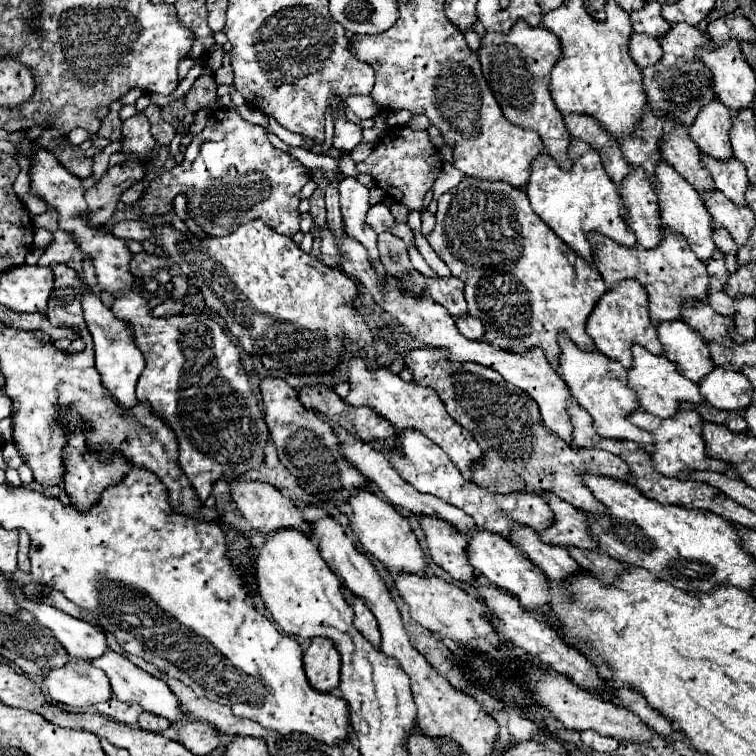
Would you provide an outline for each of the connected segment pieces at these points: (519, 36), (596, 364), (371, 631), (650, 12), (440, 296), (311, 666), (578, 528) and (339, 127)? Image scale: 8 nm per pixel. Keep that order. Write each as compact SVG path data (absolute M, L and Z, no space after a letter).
M518 21L508 35L502 33L486 33L480 47L480 65L496 101L502 107L504 117L524 129L536 131L546 147L546 153L556 159L556 163L568 171L572 169L572 161L568 163L568 147L570 147L570 133L564 125L562 113L556 109L548 83L550 71L560 59L560 39L542 27L530 27L524 21Z
M560 335L560 347L562 347L562 357L560 357L560 367L558 373L566 381L570 393L574 399L592 415L594 425L602 437L612 437L612 439L626 439L642 445L652 445L654 437L646 433L644 429L638 429L628 421L628 417L640 409L636 393L628 387L628 377L626 369L602 355L600 351L580 351L572 341L564 335Z
M346 587L342 589L346 603L354 609L354 627L366 635L366 639L372 645L380 645L380 631L378 631L378 623L376 617L370 613L370 609L364 605L364 601L360 597L356 597L352 591L348 591Z
M644 5L644 9L636 11L636 13L630 13L630 19L632 19L632 29L636 33L642 33L642 35L650 35L650 37L664 37L672 25L668 21L664 21L664 17L660 15L662 11L662 5Z
M446 277L446 279L428 279L428 295L444 305L448 313L458 319L466 317L466 301L464 301L464 283L456 277Z
M312 639L310 647L304 651L304 671L308 683L322 691L330 693L338 687L340 677L340 653L328 639Z
M544 493L550 509L554 511L554 523L544 533L540 533L544 543L558 547L578 547L598 551L598 545L590 533L588 517L574 505L568 505L560 497L552 497L552 493Z
M336 113L336 131L334 131L334 141L332 145L338 149L338 151L352 151L360 141L362 141L362 129L358 123L352 123L350 119L346 117L340 117Z

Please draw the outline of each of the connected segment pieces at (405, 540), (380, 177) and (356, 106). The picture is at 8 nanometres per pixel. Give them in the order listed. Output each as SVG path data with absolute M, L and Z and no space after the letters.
M356 489L354 495L350 497L350 507L352 507L352 519L350 527L354 535L358 537L360 545L364 551L380 559L388 571L392 573L414 573L414 575L426 575L426 557L424 551L420 549L416 535L410 529L410 523L406 517L402 517L390 503L384 499L376 497L370 491Z
M408 127L392 129L378 139L368 159L358 163L358 171L370 173L376 185L382 187L392 201L404 203L412 211L422 211L424 195L432 189L438 173L442 171L442 157L438 155L438 149L430 143L428 131L412 131Z
M348 97L346 99L346 107L358 119L370 119L370 117L374 117L380 111L380 107L376 105L376 101L372 97Z

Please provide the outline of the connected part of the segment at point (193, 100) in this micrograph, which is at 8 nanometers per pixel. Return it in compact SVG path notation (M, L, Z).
M200 75L200 77L194 81L192 89L190 89L190 91L186 93L186 97L184 97L186 109L192 111L192 113L196 113L196 111L200 111L200 109L212 107L212 105L216 103L216 99L218 99L216 87L218 87L218 85L216 85L214 77L210 77L210 75Z

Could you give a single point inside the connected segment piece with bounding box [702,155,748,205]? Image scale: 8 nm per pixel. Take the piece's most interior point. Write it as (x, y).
(730, 177)

